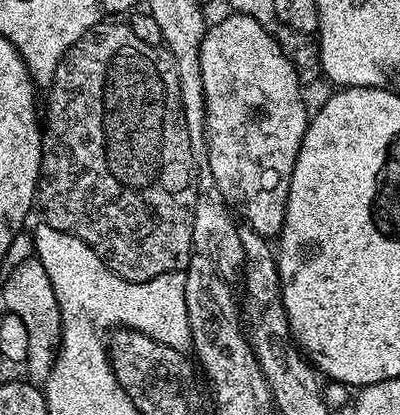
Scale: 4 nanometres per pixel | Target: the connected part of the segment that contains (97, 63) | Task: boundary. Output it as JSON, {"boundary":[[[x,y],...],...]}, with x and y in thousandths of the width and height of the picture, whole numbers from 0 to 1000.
{"boundary":[[[265,46],[228,70],[218,70],[160,142],[140,161],[135,198],[125,205],[125,246],[110,253],[110,299],[105,301],[105,414],[95,419],[90,494],[105,501],[103,530],[140,547],[153,561],[190,566],[275,646],[315,677],[375,677],[390,663],[458,655],[475,631],[480,605],[480,547],[495,487],[495,410],[485,395],[485,366],[460,296],[460,267],[450,248],[450,200],[440,181],[440,152],[423,118],[405,108],[373,108],[330,84],[323,58],[295,46]]]}

